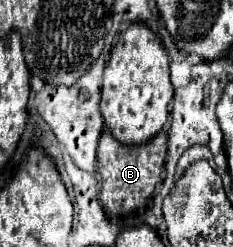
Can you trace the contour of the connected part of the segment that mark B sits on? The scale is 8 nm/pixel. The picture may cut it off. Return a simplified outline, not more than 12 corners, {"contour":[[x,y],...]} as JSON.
{"contour":[[168,134],[98,144],[100,202],[112,214],[144,208],[162,180]]}

